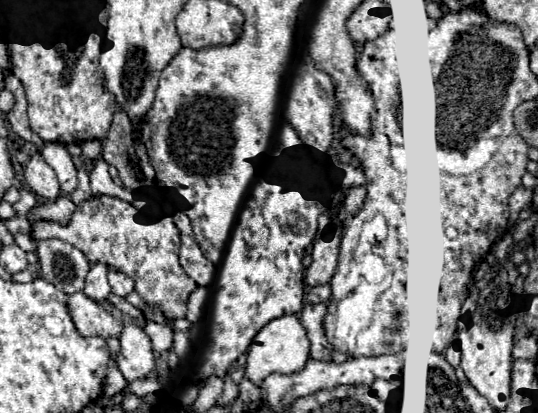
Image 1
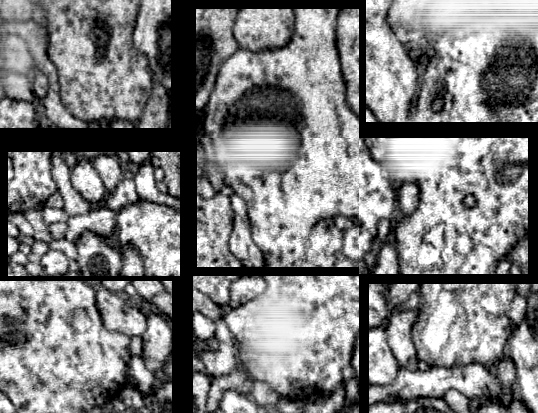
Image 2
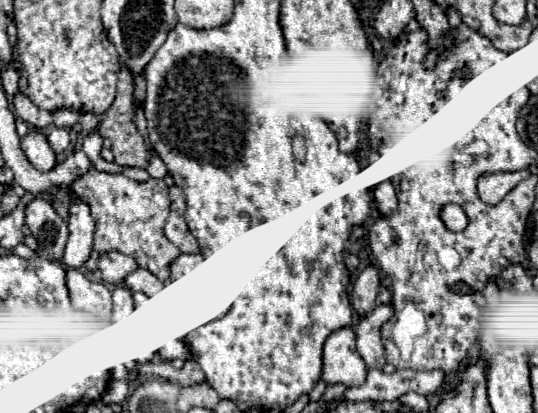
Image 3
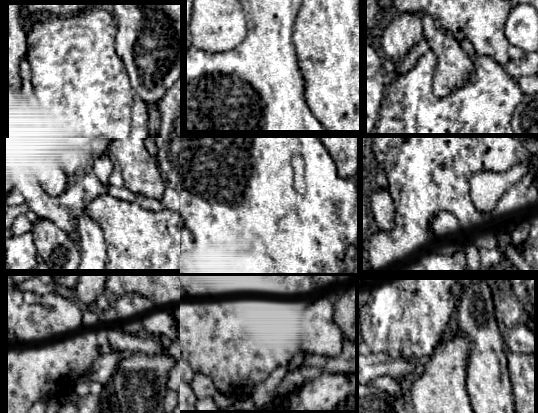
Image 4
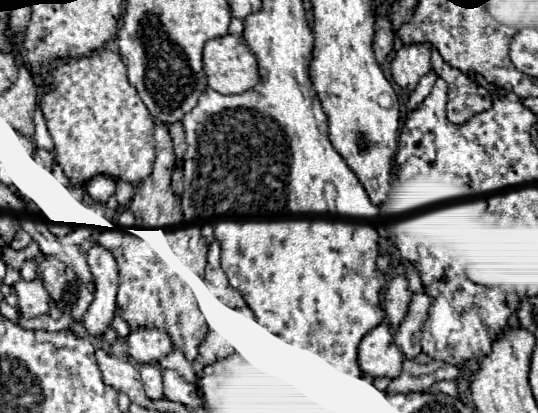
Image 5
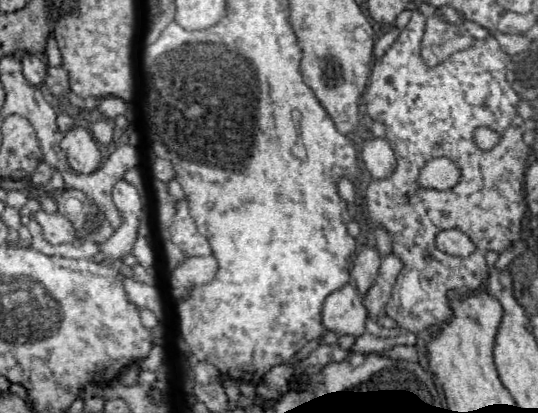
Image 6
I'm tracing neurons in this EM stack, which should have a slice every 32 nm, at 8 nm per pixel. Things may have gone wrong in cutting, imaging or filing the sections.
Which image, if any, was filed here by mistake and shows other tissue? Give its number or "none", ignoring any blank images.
none

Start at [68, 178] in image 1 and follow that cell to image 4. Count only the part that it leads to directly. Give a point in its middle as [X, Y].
[70, 160]

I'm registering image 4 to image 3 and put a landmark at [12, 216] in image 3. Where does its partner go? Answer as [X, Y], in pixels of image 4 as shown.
[23, 240]

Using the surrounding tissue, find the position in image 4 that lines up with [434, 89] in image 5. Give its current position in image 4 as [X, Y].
[422, 61]

